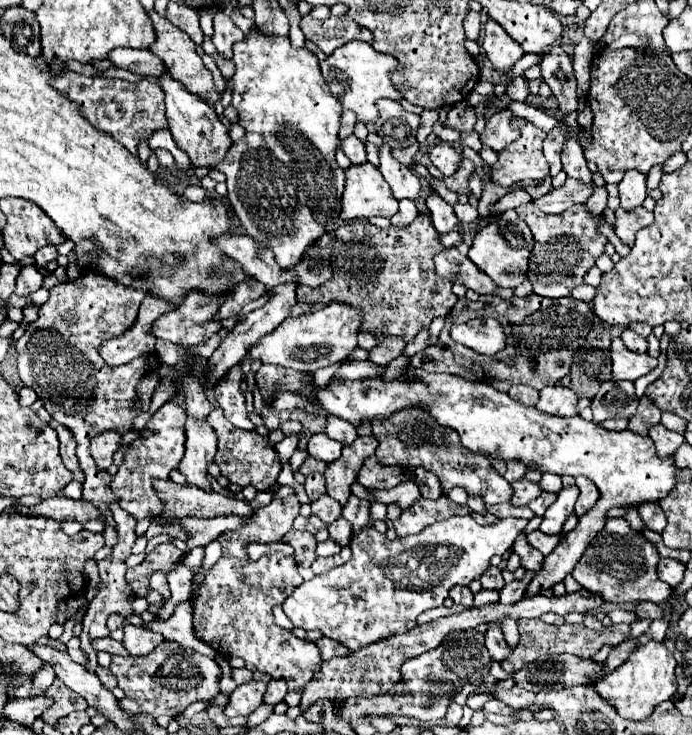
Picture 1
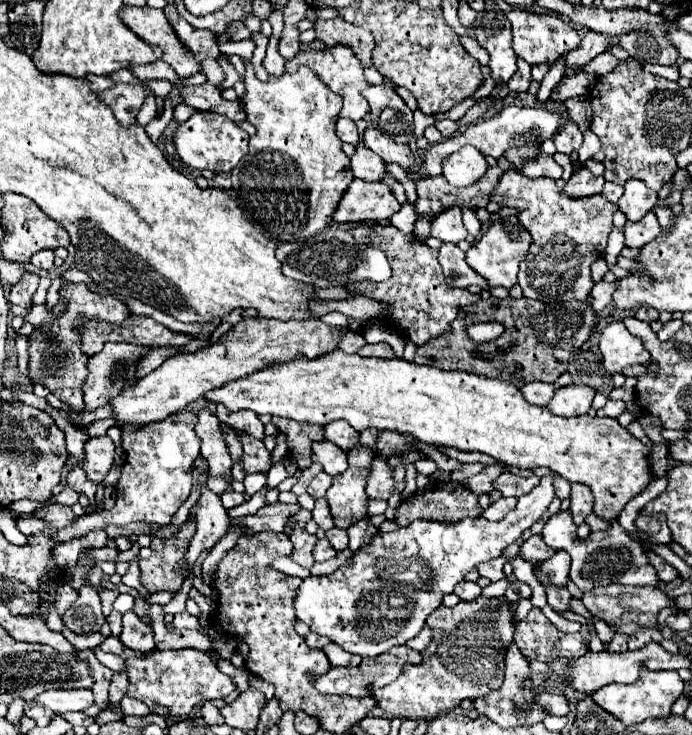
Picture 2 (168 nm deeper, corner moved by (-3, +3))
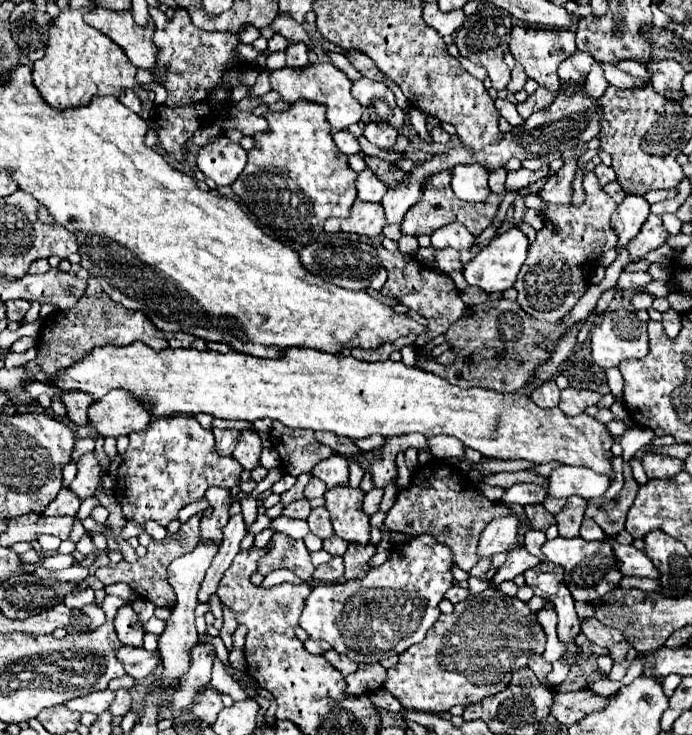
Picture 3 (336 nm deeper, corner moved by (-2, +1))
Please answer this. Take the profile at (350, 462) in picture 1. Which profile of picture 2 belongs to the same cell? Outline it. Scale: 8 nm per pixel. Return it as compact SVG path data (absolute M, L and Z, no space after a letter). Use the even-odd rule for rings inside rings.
M356 446L348 452L348 468L334 476L334 486L328 488L326 500L338 528L348 528L366 514L368 496L364 488L372 460L372 448Z

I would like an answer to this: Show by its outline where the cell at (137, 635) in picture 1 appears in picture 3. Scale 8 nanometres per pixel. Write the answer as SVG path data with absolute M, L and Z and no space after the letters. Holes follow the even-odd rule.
M129 604L121 606L115 616L115 632L125 646L143 646L143 626Z

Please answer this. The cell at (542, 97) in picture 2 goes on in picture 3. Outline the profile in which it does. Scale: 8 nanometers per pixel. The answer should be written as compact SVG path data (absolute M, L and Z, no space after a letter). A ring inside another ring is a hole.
M577 50L567 60L561 62L561 66L559 66L559 78L563 82L579 82L579 80L587 78L587 74L591 70L591 64L593 64L591 54Z

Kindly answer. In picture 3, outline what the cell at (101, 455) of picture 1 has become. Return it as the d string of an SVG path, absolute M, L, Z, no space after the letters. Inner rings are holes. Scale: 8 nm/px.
M93 452L85 454L77 462L77 468L79 468L79 472L77 472L75 480L69 484L69 490L73 490L81 500L85 500L95 492L95 488L99 484L99 466L97 466Z

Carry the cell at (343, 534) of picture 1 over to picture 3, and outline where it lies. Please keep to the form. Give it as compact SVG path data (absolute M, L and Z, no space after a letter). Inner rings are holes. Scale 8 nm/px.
M331 536L331 538L327 538L327 540L323 542L323 550L329 552L331 556L343 556L345 550L347 550L347 544L343 542L343 538Z

